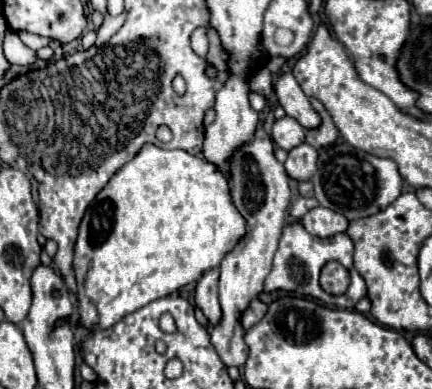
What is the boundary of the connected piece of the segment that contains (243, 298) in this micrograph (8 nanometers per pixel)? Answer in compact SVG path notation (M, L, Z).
M257 128L257 136L251 144L241 146L231 158L231 178L229 178L233 206L245 218L247 228L245 236L237 242L237 246L223 258L221 262L221 278L219 278L219 304L221 304L221 320L215 324L211 332L211 344L215 346L219 358L225 366L243 366L247 360L247 344L243 340L245 330L241 326L241 314L245 306L263 290L263 282L271 270L271 260L277 250L277 242L281 238L281 230L285 226L285 216L289 208L289 176L283 164L277 162L273 154L273 142L263 128Z

